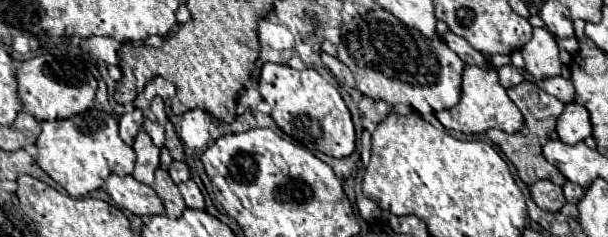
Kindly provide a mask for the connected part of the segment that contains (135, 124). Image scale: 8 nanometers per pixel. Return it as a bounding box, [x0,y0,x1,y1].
[119,109,143,145]

